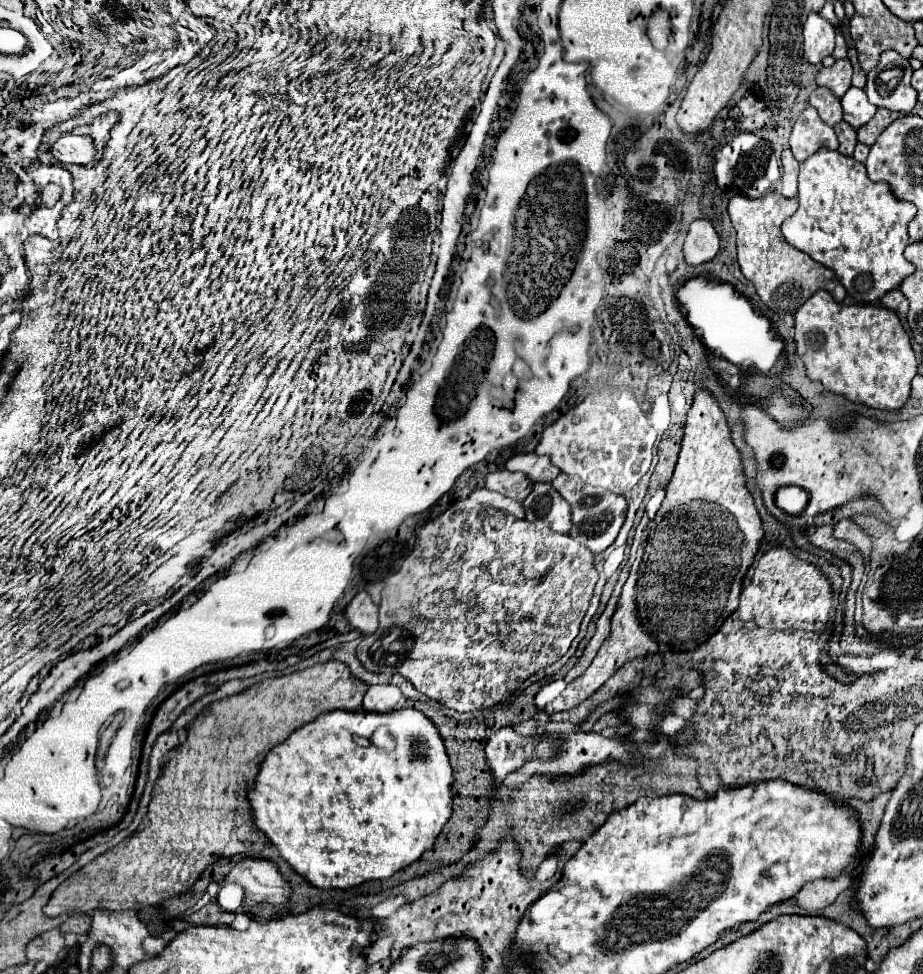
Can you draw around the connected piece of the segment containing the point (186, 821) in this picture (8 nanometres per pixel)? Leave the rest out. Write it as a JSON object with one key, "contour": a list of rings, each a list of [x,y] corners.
{"contour":[[[327,660],[289,676],[267,678],[239,694],[213,702],[209,708],[205,708],[207,712],[203,710],[187,728],[185,742],[173,748],[169,762],[163,766],[161,776],[153,786],[153,798],[137,832],[61,882],[43,912],[47,916],[59,916],[71,910],[91,912],[97,908],[139,910],[147,904],[159,904],[163,898],[189,890],[209,864],[221,856],[233,856],[235,846],[245,842],[257,830],[249,812],[247,786],[259,772],[259,764],[267,752],[287,740],[289,734],[299,726],[313,722],[325,712],[361,708],[367,690],[369,684],[355,678],[347,664],[339,660]]]}

